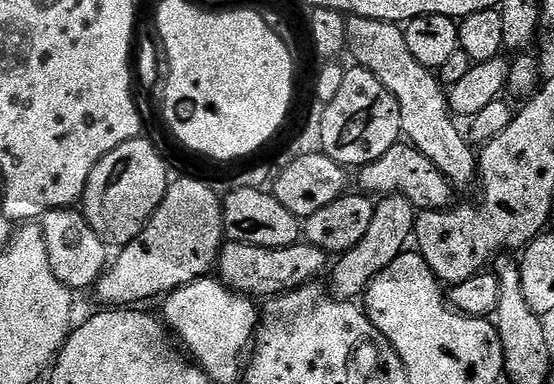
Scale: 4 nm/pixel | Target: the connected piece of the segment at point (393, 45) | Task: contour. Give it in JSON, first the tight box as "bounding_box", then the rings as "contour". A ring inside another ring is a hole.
{"bounding_box":[347,16,478,189],"contour":[[[348,16],[347,21],[347,55],[349,57],[352,55],[356,59],[353,61],[359,67],[370,70],[370,74],[374,74],[374,78],[378,78],[378,82],[382,82],[382,86],[386,86],[386,90],[390,90],[390,94],[394,94],[400,111],[400,130],[403,139],[422,154],[426,154],[426,158],[430,158],[434,162],[434,166],[438,166],[438,170],[442,170],[442,174],[447,176],[453,189],[468,188],[471,184],[473,187],[478,180],[477,149],[473,147],[464,132],[464,136],[460,133],[459,126],[455,124],[457,121],[454,119],[454,113],[448,106],[448,93],[445,85],[440,83],[437,73],[431,68],[422,66],[422,62],[418,62],[418,58],[414,58],[414,54],[410,54],[410,46],[406,46],[403,27],[361,16]]]}

